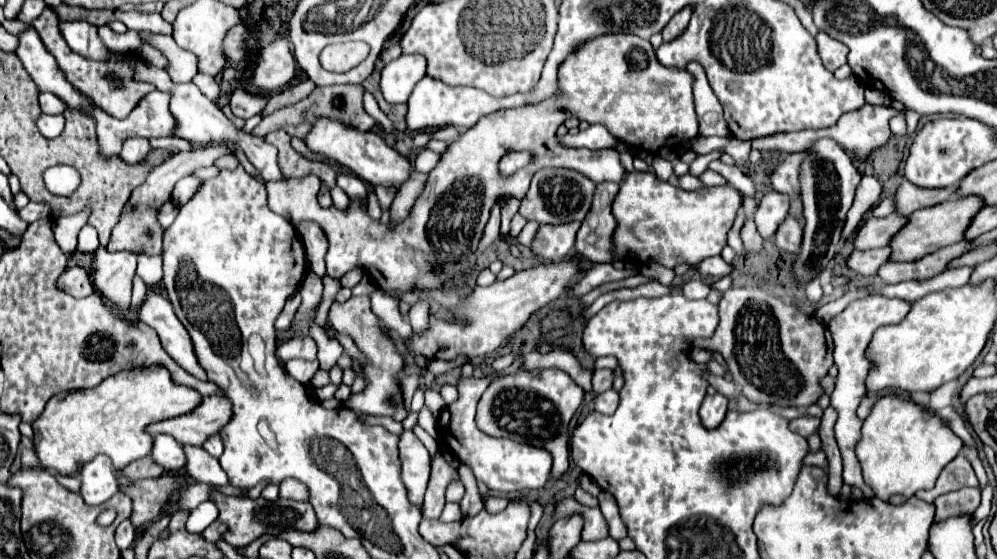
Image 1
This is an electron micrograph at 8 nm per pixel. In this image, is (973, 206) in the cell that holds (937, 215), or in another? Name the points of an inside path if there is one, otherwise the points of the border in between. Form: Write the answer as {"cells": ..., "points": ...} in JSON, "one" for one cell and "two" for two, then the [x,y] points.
{"cells":"one","points":[[955,211]]}

